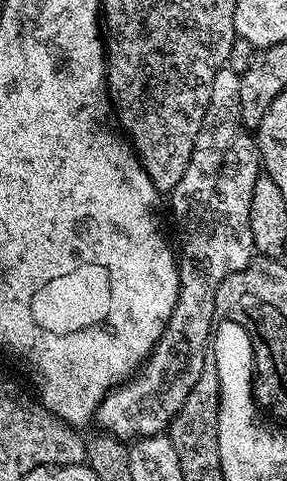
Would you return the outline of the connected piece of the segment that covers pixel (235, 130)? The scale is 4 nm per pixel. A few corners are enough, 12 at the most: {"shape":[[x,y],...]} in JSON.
{"shape":[[239,73],[213,77],[169,192],[177,305],[97,423],[161,435],[208,370],[215,294],[256,254]]}

